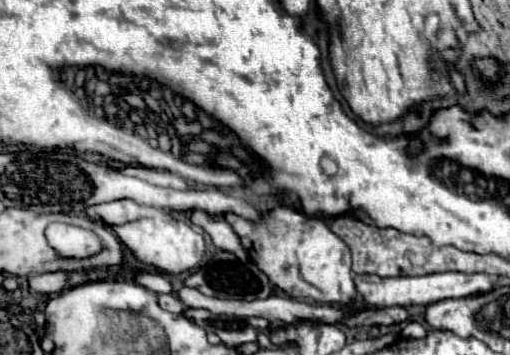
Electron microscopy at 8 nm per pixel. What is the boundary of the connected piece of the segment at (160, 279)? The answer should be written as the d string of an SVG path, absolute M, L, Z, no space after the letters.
M136 272L134 280L138 284L144 284L148 290L158 294L172 294L172 284L163 273Z

